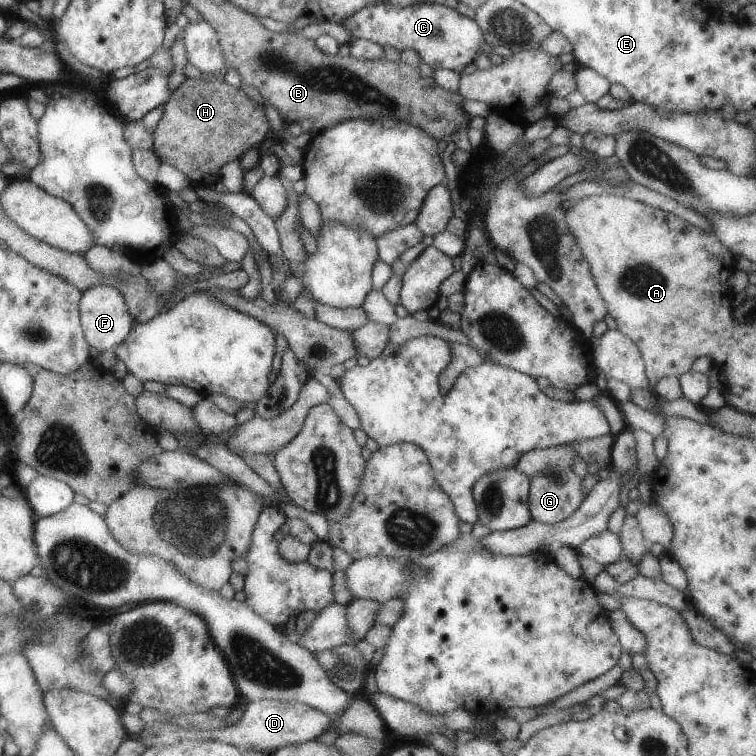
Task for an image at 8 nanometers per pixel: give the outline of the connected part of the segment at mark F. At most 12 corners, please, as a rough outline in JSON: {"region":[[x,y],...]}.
{"region":[[121,292],[81,294],[83,338],[98,352],[120,345],[134,324]]}

